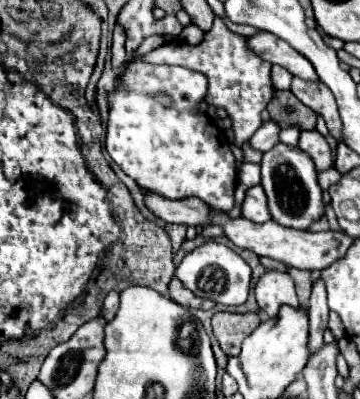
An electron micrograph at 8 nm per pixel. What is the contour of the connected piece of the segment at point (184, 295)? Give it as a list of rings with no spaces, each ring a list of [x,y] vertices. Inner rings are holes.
[[[177,279],[171,281],[169,285],[169,297],[179,303],[179,305],[185,305],[185,307],[195,307],[195,309],[211,309],[215,303],[213,301],[207,301],[207,299],[199,299],[195,297],[189,289],[185,289]]]

